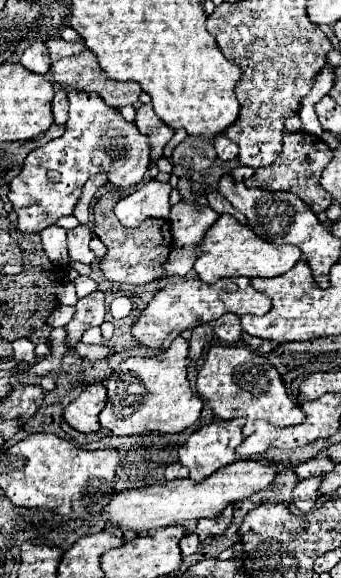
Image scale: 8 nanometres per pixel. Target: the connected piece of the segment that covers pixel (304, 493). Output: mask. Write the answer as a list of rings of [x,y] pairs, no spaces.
[[[309,478],[309,480],[301,480],[295,490],[293,490],[293,504],[301,510],[301,512],[309,512],[317,498],[319,498],[319,484],[321,484],[321,478]]]

